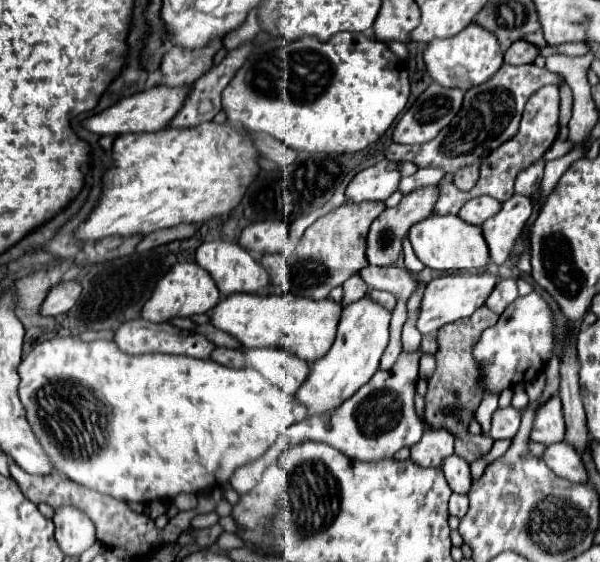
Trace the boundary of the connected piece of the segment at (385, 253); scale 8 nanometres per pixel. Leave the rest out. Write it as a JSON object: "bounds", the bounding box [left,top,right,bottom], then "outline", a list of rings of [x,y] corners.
{"bounds":[367,187,437,265],"outline":[[[423,187],[423,189],[415,189],[409,195],[405,195],[397,207],[385,209],[371,223],[371,229],[367,235],[367,261],[371,265],[393,265],[401,253],[401,237],[407,235],[413,223],[419,223],[431,215],[435,199],[437,199],[437,187]]]}

